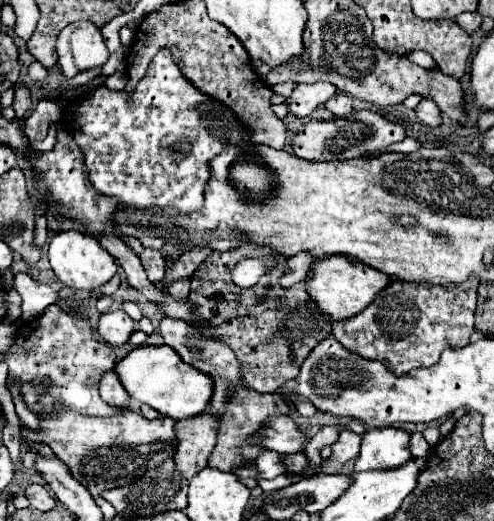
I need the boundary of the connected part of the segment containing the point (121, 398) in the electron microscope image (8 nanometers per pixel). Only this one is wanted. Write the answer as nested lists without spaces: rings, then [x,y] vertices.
[[[106,371],[102,373],[100,381],[98,381],[98,389],[100,389],[100,395],[106,403],[110,405],[122,405],[122,407],[134,407],[134,401],[130,399],[130,395],[124,391],[118,375],[114,371]]]

